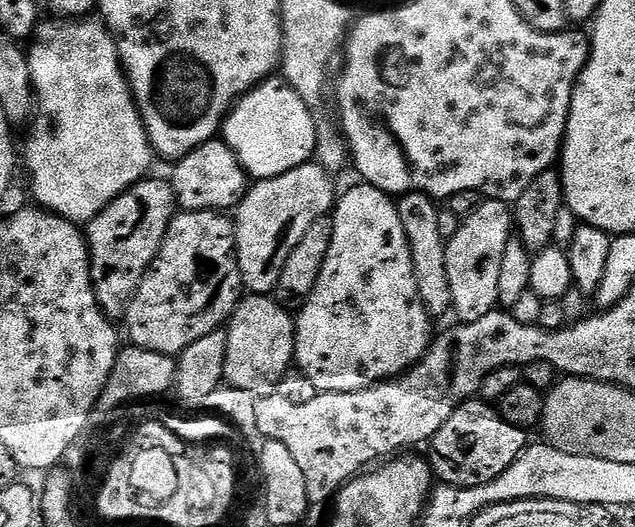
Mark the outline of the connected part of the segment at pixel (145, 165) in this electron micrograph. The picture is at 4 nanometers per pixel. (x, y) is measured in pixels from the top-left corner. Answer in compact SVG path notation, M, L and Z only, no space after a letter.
M52 20L56 22L41 21L37 25L27 47L26 53L30 64L30 76L32 77L32 93L34 95L34 113L27 127L28 139L22 142L22 170L28 173L28 186L32 189L31 201L42 210L48 210L51 214L57 214L77 224L87 224L94 216L98 216L119 194L130 189L135 182L142 182L149 177L154 159L152 142L148 139L148 130L144 127L144 121L140 115L140 109L136 106L136 98L132 94L132 88L128 84L128 75L120 64L120 54L116 51L116 42L112 39L112 33L103 21L88 22L92 20Z

